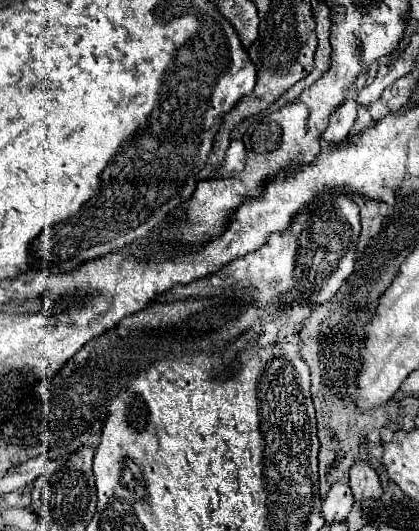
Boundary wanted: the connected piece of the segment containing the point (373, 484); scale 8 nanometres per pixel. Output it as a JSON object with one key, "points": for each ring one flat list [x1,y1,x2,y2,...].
{"points":[[357,462,351,468,349,486,353,490,355,500,377,500,383,494,383,486,377,472,365,462]]}

